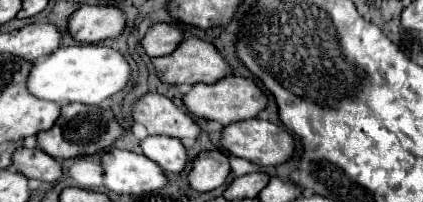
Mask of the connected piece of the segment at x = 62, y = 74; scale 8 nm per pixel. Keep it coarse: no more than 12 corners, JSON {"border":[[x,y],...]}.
{"border":[[101,45],[59,47],[33,63],[29,93],[99,105],[131,67]]}

